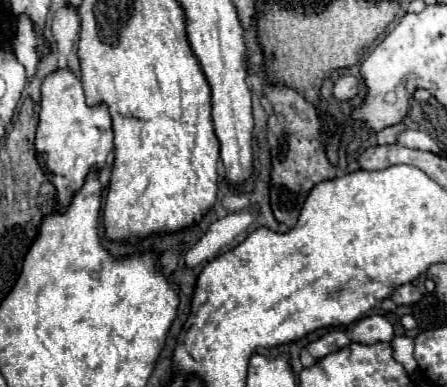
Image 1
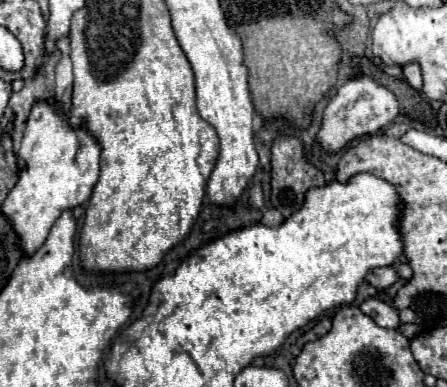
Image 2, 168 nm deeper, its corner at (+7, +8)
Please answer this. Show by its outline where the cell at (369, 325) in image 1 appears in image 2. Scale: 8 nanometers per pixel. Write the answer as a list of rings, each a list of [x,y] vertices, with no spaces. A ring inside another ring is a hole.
[[[366,298],[362,304],[360,304],[360,310],[368,316],[372,316],[376,320],[376,324],[384,326],[384,328],[398,328],[400,326],[400,318],[398,318],[398,312],[386,304],[384,300],[378,300],[378,298]]]

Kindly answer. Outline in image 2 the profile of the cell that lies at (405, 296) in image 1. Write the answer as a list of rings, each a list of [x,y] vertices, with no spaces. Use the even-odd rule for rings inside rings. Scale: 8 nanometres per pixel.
[[[384,266],[384,268],[372,268],[366,276],[366,282],[372,284],[378,290],[384,290],[388,286],[392,286],[398,280],[398,274],[392,266]]]

